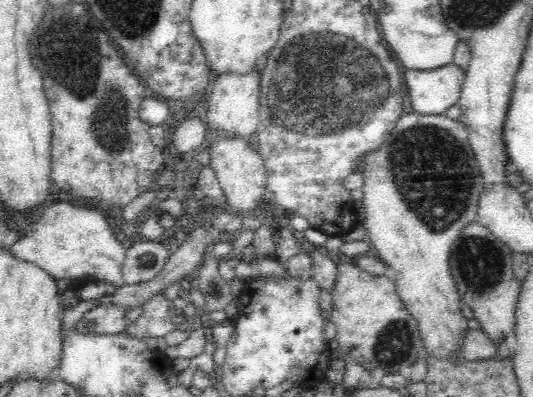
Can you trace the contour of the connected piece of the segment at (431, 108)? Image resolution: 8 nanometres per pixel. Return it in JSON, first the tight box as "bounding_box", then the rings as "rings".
{"bounding_box":[403,62,465,115],"rings":[[[455,62],[435,69],[403,70],[412,111],[421,115],[443,114],[457,104],[465,70]]]}

